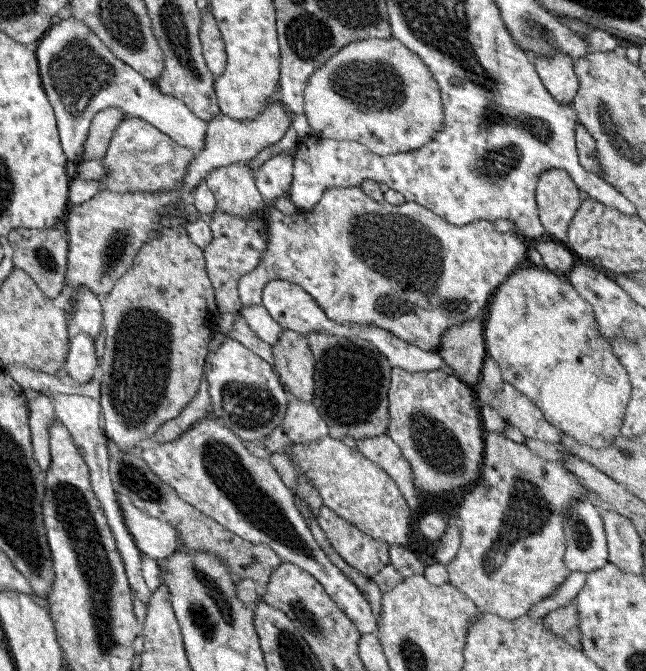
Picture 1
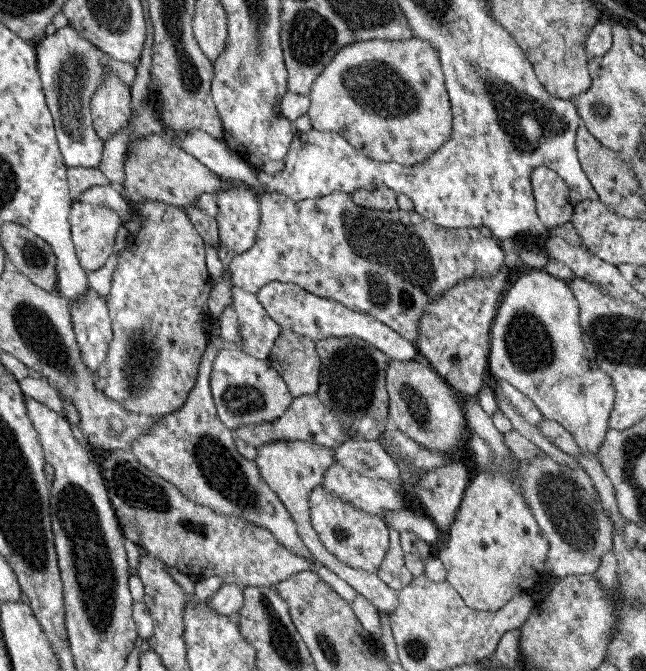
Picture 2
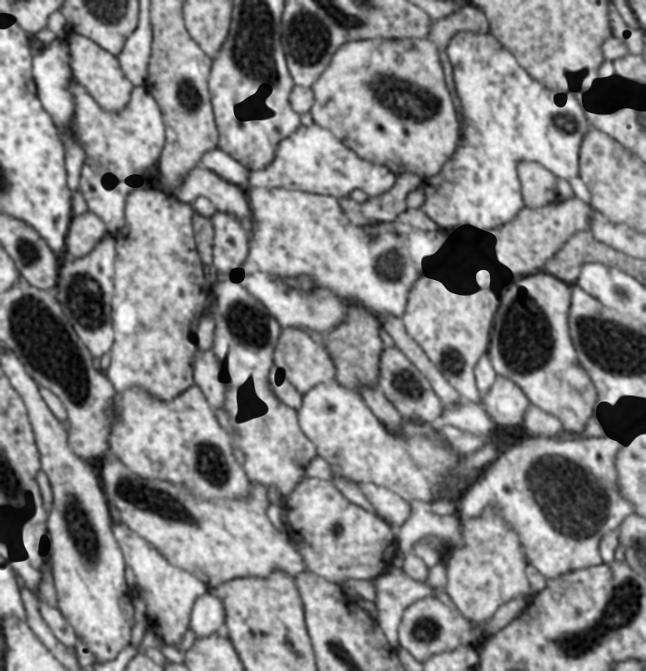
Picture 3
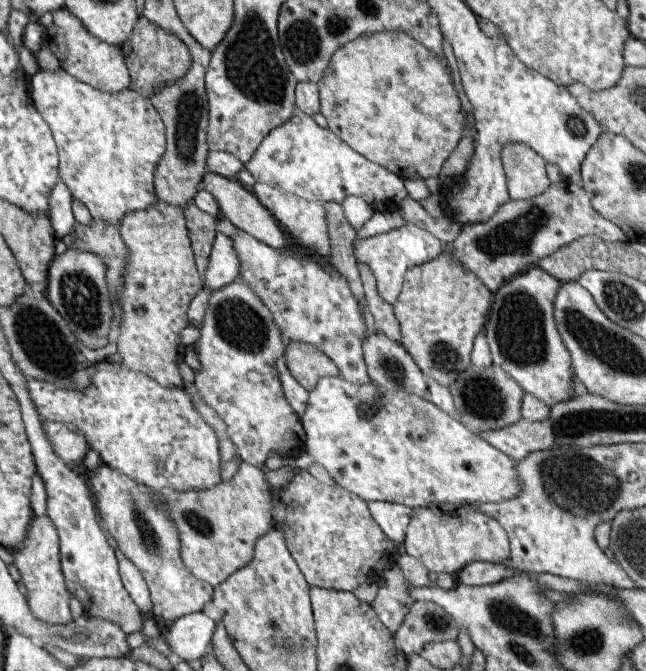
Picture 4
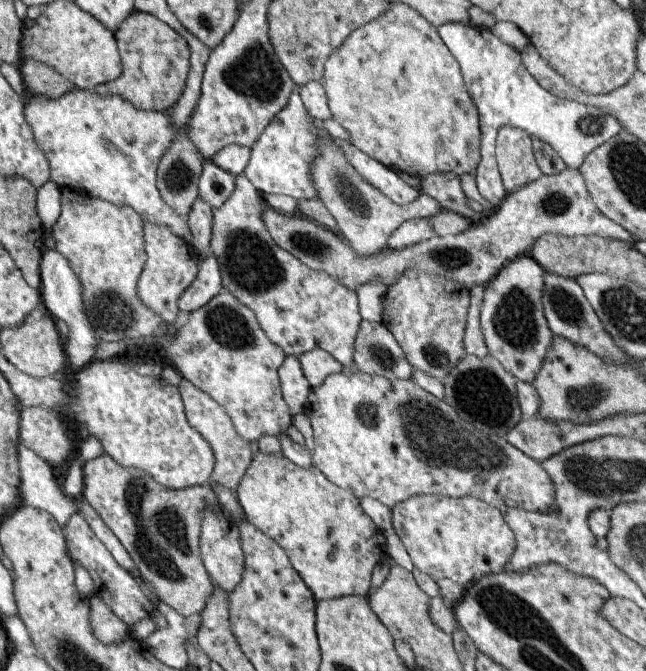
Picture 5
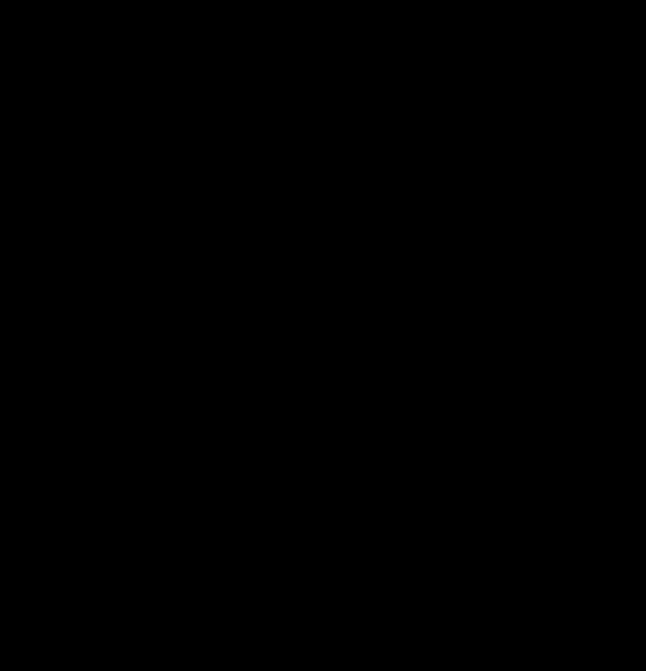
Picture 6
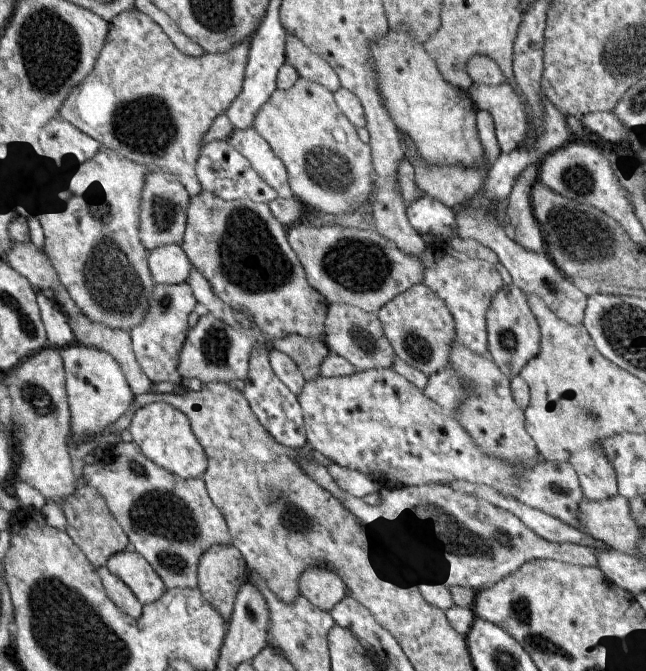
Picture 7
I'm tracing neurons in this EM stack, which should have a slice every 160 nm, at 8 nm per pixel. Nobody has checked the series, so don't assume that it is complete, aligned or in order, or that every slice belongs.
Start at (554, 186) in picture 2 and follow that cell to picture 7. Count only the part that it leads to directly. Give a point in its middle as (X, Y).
(507, 110)

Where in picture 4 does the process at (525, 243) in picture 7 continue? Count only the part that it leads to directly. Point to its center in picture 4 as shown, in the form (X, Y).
(520, 331)

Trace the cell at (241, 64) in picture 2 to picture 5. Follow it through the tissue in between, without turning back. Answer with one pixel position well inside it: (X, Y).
(244, 86)

